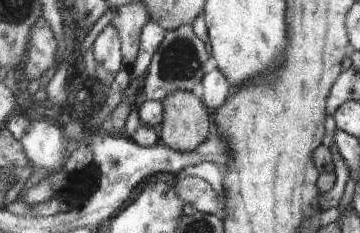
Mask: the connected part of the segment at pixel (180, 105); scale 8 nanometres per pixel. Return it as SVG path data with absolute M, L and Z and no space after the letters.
M172 91L164 97L162 105L165 115L158 135L167 147L190 153L209 139L210 115L194 91Z

